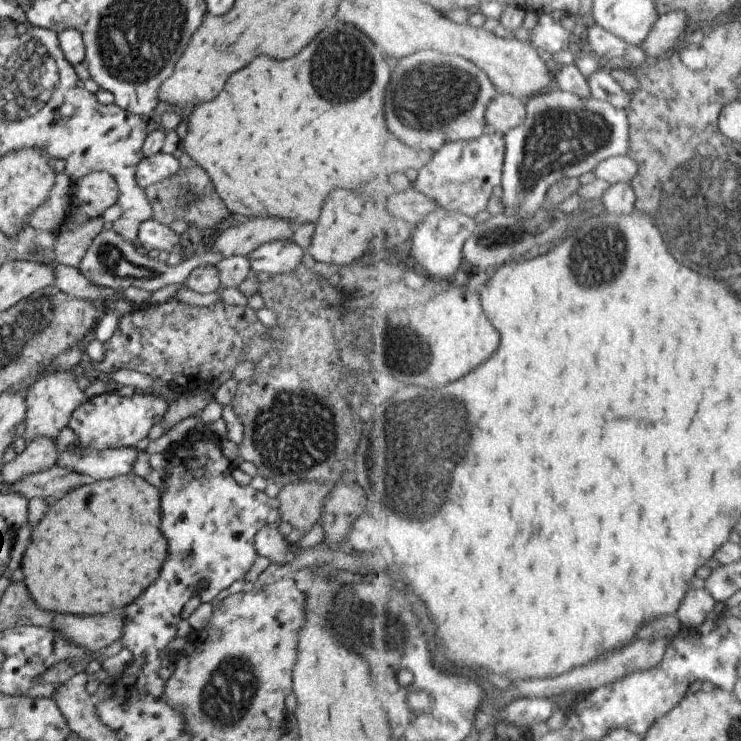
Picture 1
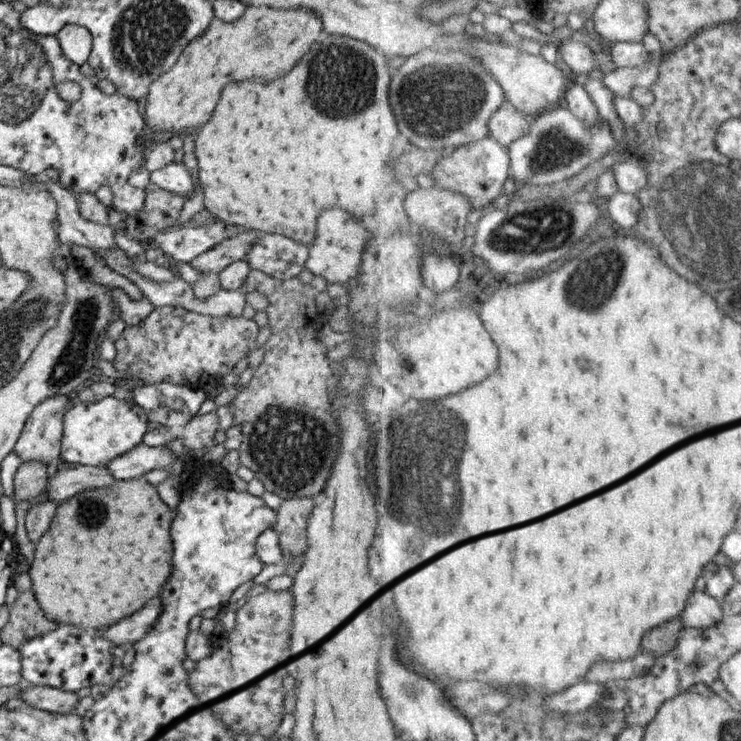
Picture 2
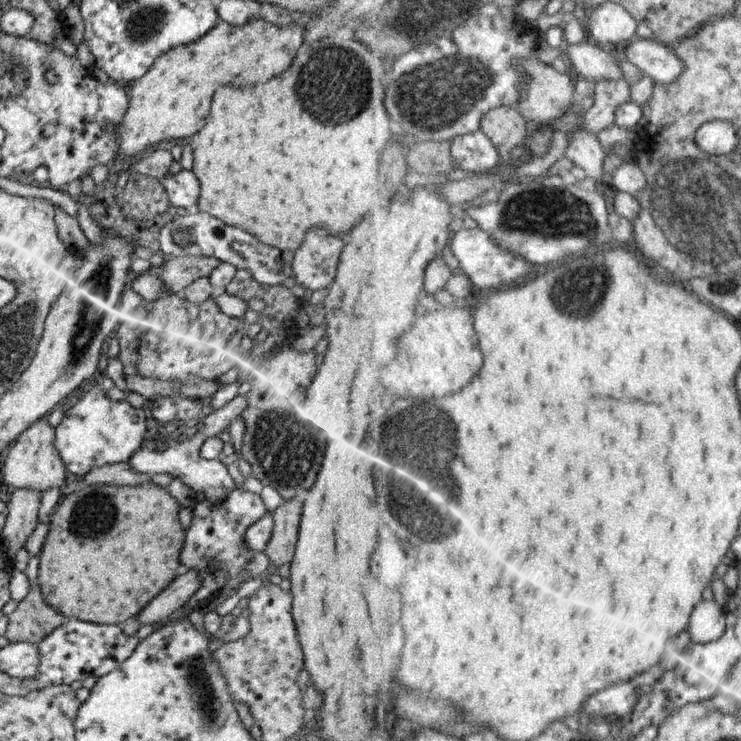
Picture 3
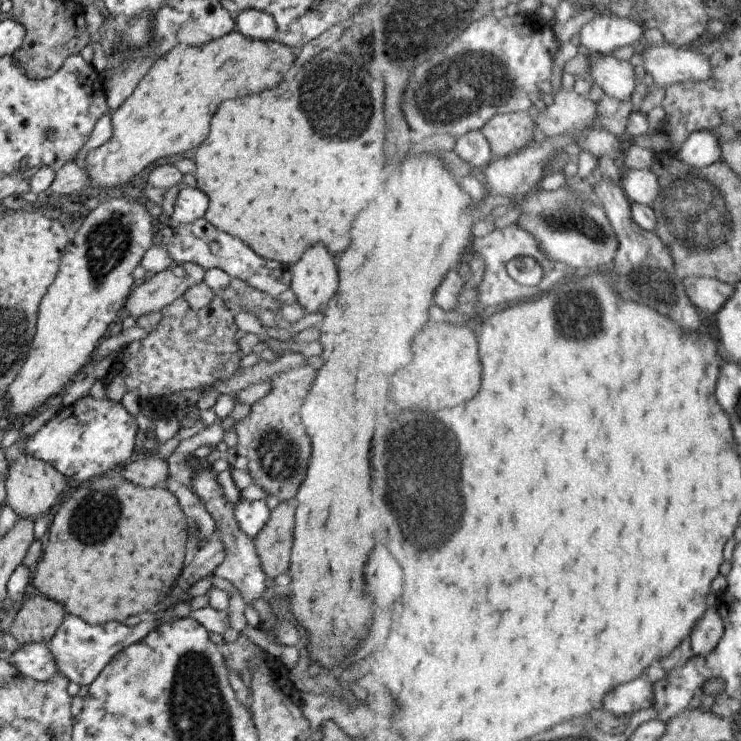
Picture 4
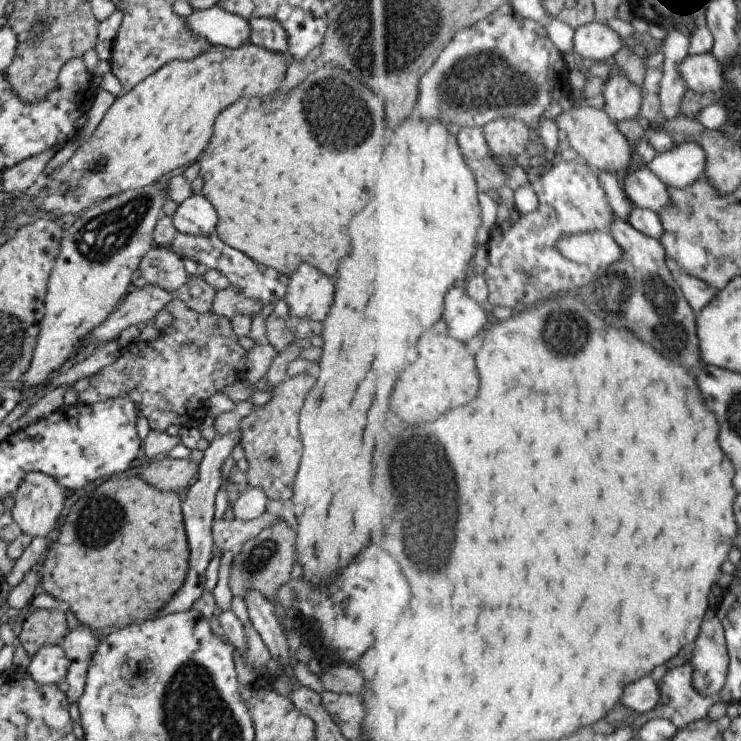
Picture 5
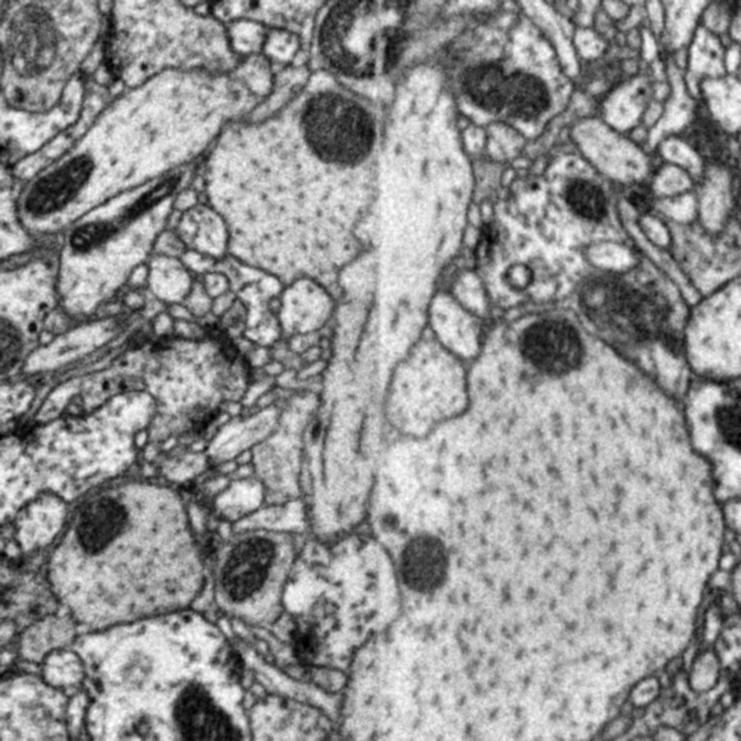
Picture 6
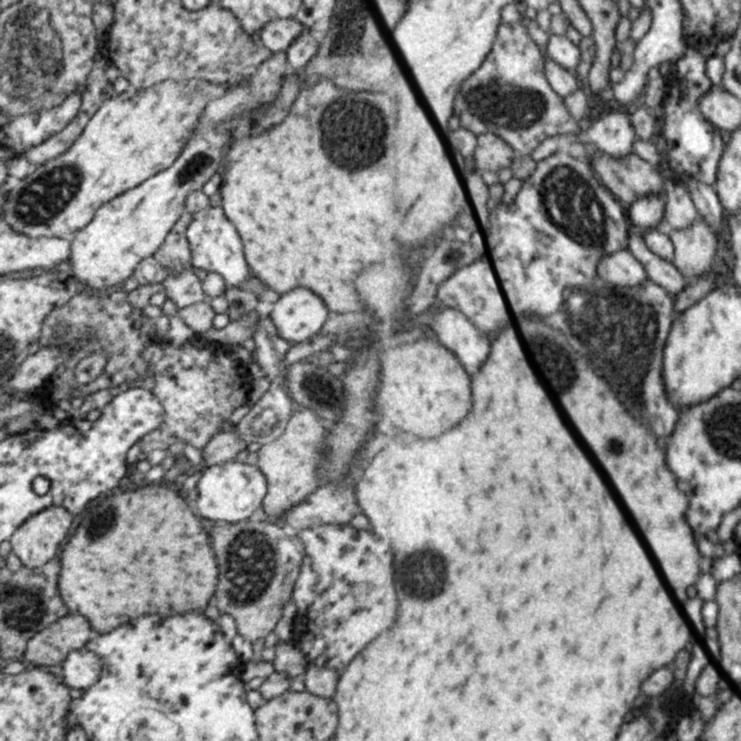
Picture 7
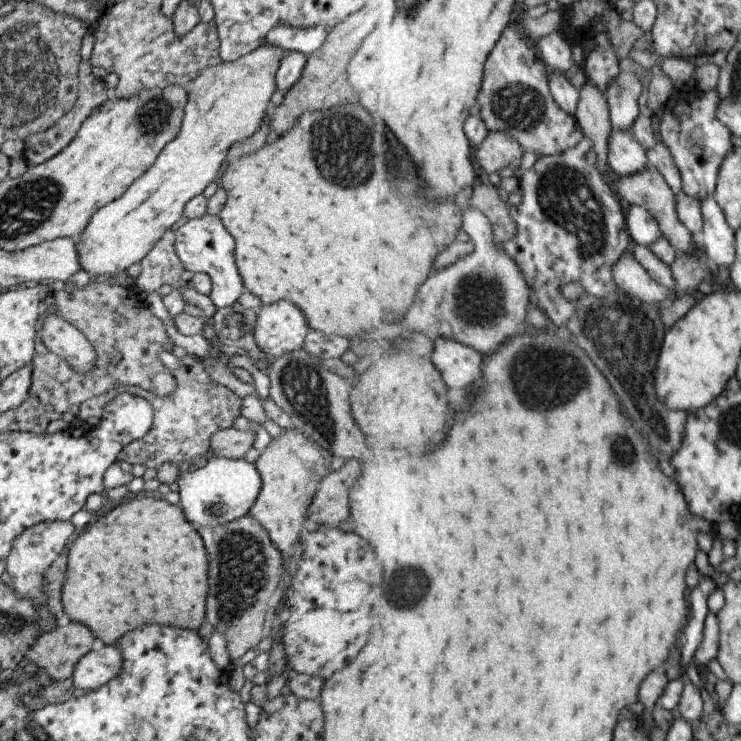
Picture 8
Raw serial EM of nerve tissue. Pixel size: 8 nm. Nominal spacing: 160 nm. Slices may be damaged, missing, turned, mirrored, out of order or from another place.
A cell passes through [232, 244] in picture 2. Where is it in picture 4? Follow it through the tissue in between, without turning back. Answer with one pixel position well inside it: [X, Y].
[151, 296]

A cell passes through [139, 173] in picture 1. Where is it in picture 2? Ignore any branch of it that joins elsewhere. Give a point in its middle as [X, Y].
[174, 178]

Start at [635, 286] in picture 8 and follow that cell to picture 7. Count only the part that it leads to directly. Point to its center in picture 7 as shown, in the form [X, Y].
[620, 269]

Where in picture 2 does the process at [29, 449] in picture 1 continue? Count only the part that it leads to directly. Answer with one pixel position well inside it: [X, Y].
[29, 481]

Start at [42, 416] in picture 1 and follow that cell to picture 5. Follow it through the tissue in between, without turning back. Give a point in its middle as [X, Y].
[36, 506]

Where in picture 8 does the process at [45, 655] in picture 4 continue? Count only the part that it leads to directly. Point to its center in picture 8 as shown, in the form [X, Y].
[97, 667]

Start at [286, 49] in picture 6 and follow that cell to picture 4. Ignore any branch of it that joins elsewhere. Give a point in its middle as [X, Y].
[254, 25]

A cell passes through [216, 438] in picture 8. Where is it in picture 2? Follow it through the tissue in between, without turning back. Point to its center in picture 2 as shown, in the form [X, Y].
[70, 480]

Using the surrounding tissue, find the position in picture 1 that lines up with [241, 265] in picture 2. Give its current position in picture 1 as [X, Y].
[240, 263]

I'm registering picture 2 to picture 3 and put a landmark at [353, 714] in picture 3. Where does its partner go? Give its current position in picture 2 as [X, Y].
[344, 703]

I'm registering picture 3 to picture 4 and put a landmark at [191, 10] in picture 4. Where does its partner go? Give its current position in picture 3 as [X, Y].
[187, 8]

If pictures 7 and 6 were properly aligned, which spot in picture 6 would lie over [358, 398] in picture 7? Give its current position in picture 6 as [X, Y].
[349, 403]

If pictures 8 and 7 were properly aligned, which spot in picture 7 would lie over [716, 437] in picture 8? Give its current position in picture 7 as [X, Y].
[706, 443]

